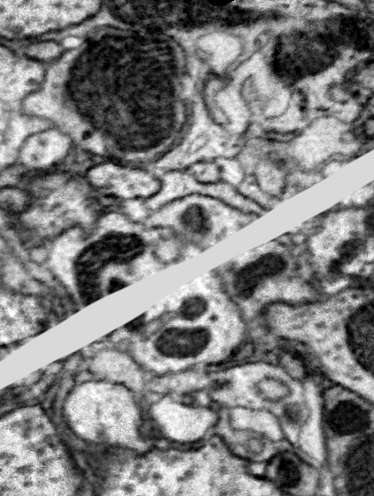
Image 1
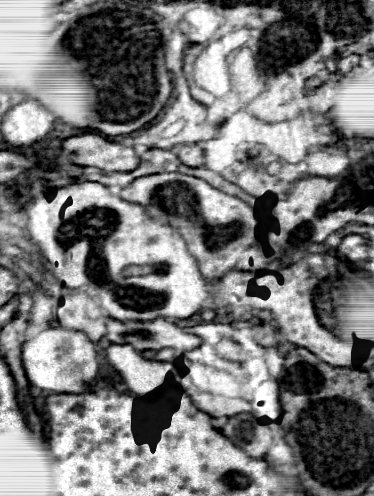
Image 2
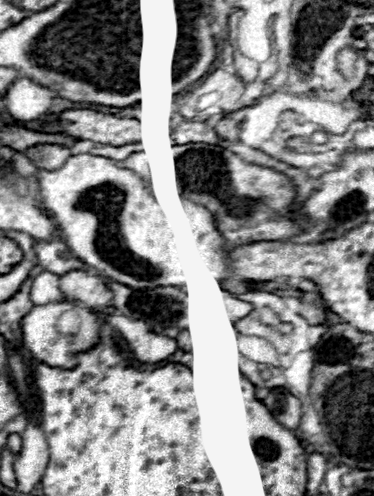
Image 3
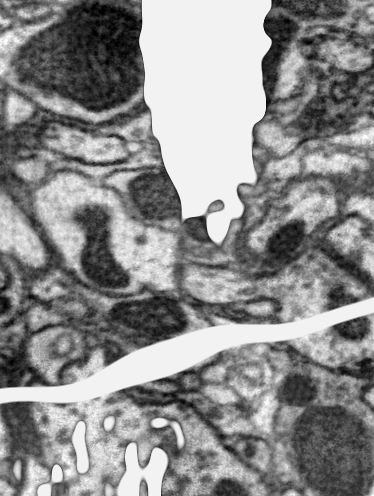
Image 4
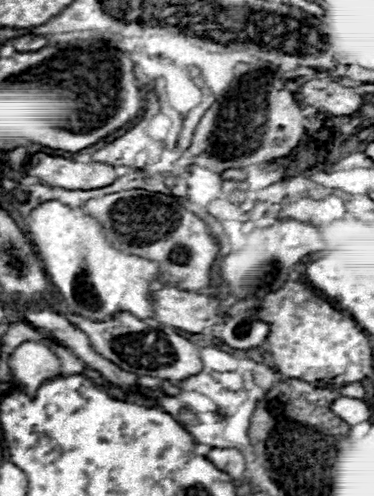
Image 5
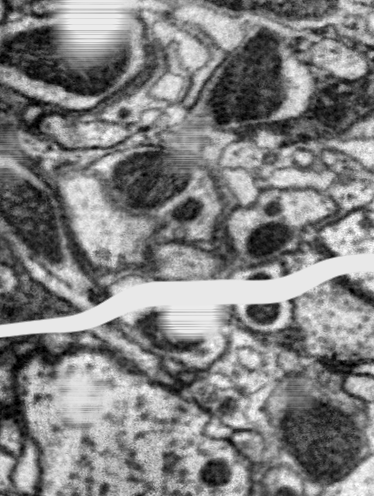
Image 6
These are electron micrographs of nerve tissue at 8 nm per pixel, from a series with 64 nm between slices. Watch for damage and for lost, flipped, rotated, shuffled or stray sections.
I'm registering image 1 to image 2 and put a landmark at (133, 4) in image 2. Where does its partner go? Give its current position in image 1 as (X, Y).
(139, 31)

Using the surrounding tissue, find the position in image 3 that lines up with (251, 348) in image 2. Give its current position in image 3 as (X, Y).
(293, 317)

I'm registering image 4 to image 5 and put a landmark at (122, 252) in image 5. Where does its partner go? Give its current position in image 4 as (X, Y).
(135, 225)

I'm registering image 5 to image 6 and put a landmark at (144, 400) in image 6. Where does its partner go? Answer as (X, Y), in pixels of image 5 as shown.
(123, 419)

